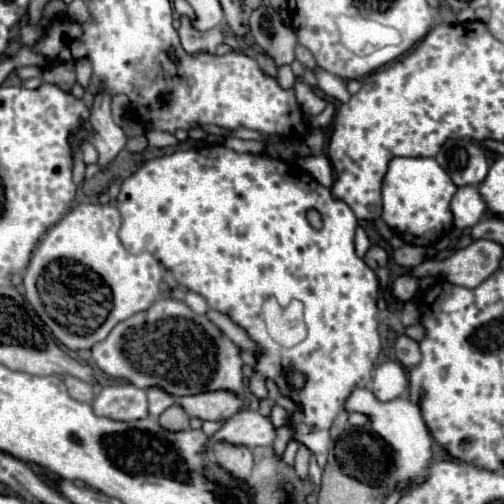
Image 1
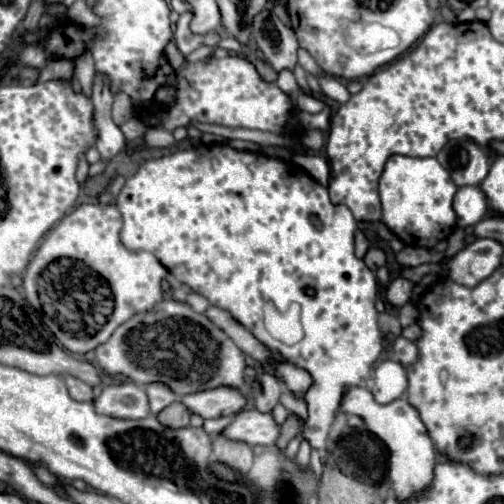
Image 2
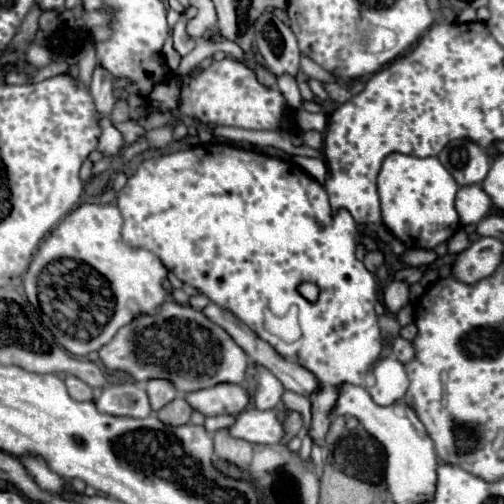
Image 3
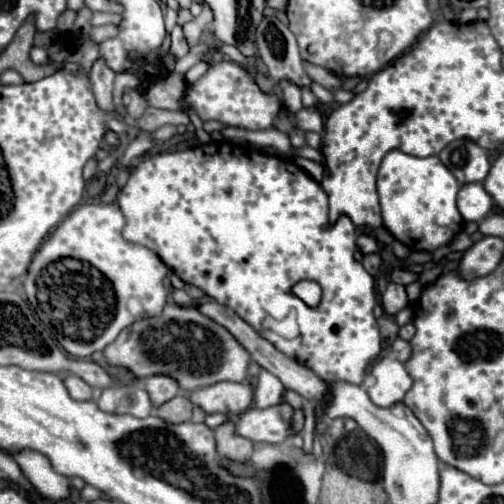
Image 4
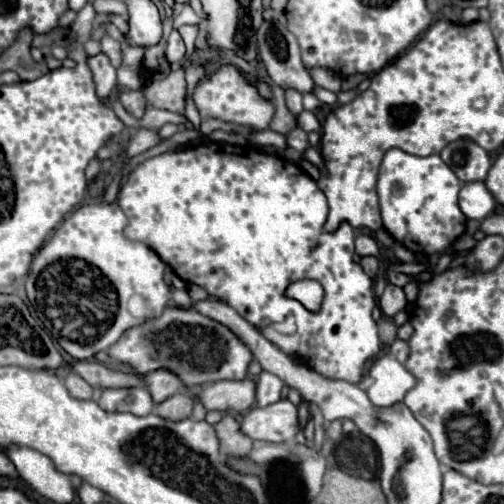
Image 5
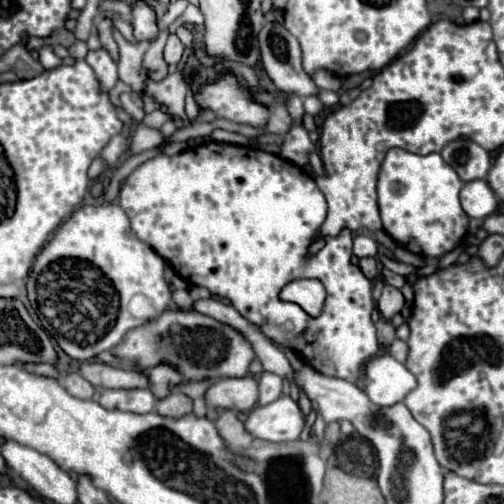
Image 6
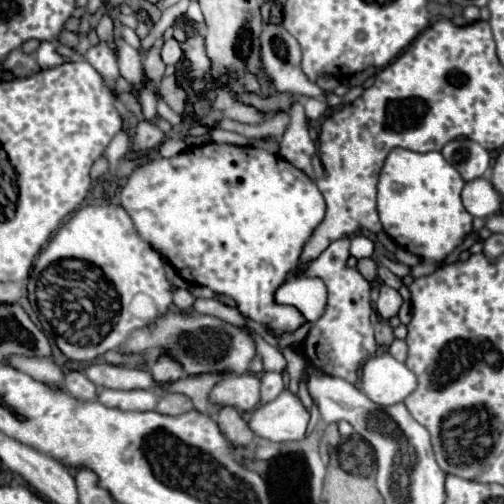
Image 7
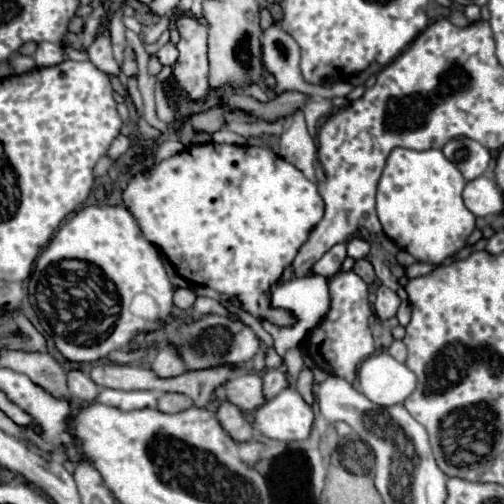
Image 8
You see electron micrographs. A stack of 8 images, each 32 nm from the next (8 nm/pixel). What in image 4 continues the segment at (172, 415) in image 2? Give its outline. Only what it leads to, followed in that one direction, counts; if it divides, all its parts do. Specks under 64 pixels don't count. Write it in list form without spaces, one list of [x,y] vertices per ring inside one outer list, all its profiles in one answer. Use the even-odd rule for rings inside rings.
[[[176,396],[172,398],[170,402],[162,404],[160,408],[154,410],[154,414],[158,418],[162,418],[164,422],[170,422],[170,424],[182,424],[182,422],[188,422],[190,416],[192,416],[192,402],[186,398],[186,396]]]

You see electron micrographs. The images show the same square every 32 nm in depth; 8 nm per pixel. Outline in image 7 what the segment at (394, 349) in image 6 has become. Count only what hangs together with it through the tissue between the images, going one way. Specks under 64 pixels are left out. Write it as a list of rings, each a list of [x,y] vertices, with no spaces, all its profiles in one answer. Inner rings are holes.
[[[394,340],[394,342],[392,342],[392,346],[388,348],[388,352],[390,352],[396,360],[404,362],[404,360],[406,360],[406,354],[408,354],[408,346],[406,346],[406,342],[404,342],[404,340]]]

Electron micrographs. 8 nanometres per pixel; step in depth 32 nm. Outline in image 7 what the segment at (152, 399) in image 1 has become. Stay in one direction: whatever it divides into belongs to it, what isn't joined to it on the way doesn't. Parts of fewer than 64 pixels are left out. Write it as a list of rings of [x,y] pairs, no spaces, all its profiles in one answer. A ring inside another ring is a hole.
[[[160,356],[160,360],[156,360],[148,370],[156,384],[166,384],[166,382],[184,378],[184,370],[180,368],[180,364],[176,364],[174,360],[168,360],[168,356]]]

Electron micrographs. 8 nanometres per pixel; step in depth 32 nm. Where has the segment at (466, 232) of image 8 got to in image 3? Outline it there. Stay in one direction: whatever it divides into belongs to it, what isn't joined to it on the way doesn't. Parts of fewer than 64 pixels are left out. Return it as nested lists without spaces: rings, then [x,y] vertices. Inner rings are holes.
[[[390,154],[378,176],[378,192],[382,202],[382,222],[408,248],[432,250],[446,242],[460,226],[460,218],[454,208],[458,184],[438,158]]]

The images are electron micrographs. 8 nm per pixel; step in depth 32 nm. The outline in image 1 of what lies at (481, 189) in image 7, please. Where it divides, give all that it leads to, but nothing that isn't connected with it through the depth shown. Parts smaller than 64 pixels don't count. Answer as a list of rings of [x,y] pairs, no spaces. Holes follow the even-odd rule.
[[[458,188],[450,202],[452,224],[456,230],[472,228],[486,212],[486,204],[476,188]]]

